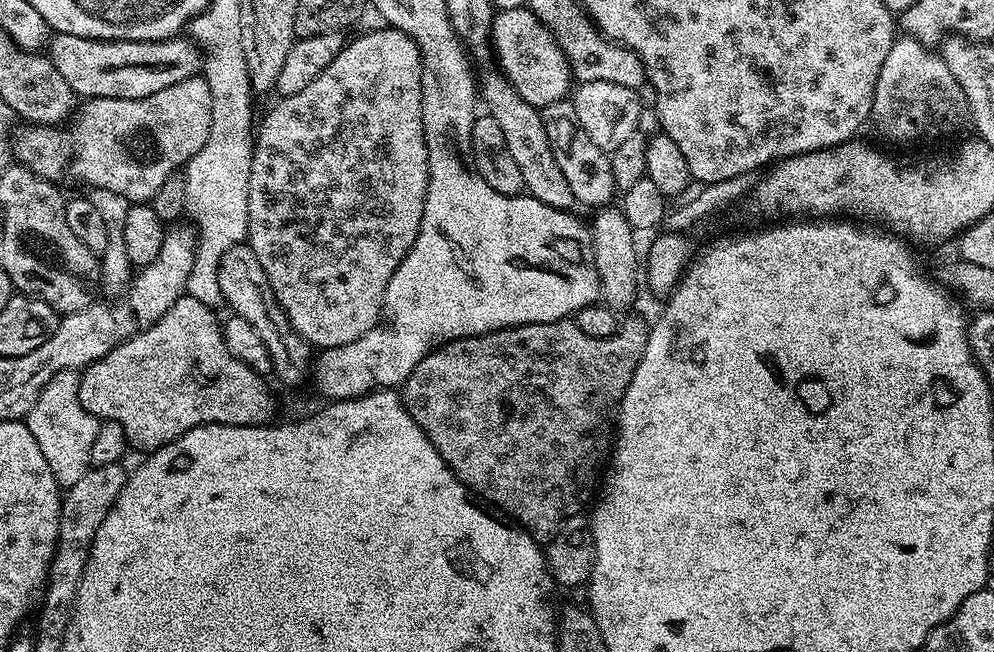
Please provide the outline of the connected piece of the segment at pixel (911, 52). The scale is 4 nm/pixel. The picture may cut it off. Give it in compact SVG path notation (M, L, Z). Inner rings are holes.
M901 35L892 41L890 54L886 54L886 62L882 62L882 70L878 73L878 86L874 86L870 117L871 123L876 123L877 130L886 139L908 144L911 140L922 139L923 136L952 132L963 120L967 121L969 116L966 94L962 94L962 86L958 86L958 78L950 74L950 66L946 66L943 56L933 51L929 45L918 43L911 36Z

